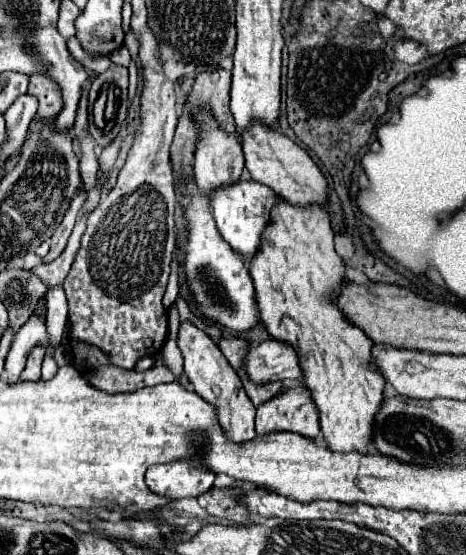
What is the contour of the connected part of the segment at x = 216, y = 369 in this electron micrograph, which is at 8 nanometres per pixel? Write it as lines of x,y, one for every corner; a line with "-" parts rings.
186,321
180,325
178,347
184,355
184,371
192,383
192,387
206,403
216,405
218,421
220,421
226,437
234,443
246,443
246,441
256,439
256,431
254,431
256,407
246,397
246,391
242,389
238,373
232,369
232,365
226,361
226,357
222,357
222,351
218,349
218,345
204,331
200,331
190,321

